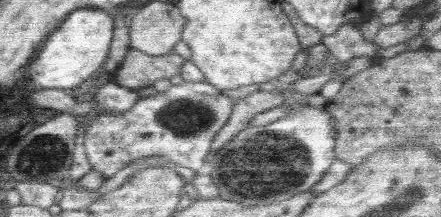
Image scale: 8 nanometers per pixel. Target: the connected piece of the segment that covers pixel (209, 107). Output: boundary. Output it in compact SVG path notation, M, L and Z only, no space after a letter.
M206 80L202 82L186 82L173 85L164 93L150 97L139 97L134 106L123 113L96 113L96 118L86 127L84 134L84 150L92 169L101 172L108 180L121 168L133 168L146 163L146 158L162 155L165 159L185 166L196 172L205 171L205 158L210 153L211 144L216 133L226 124L237 96L228 96L227 92L218 90Z

